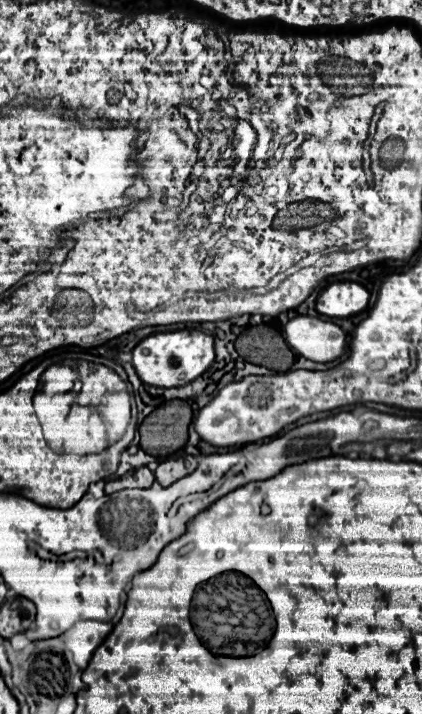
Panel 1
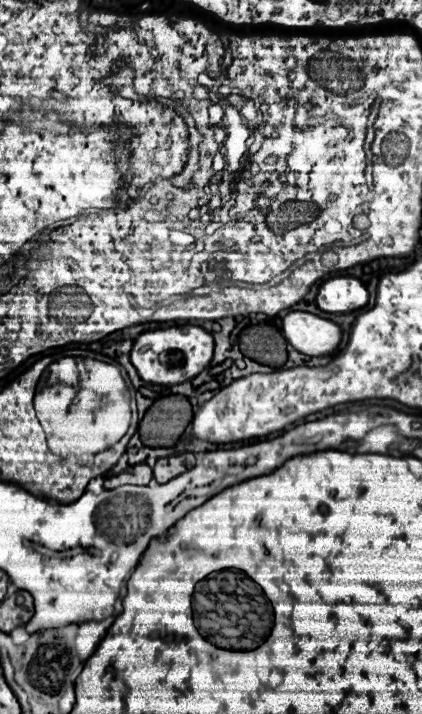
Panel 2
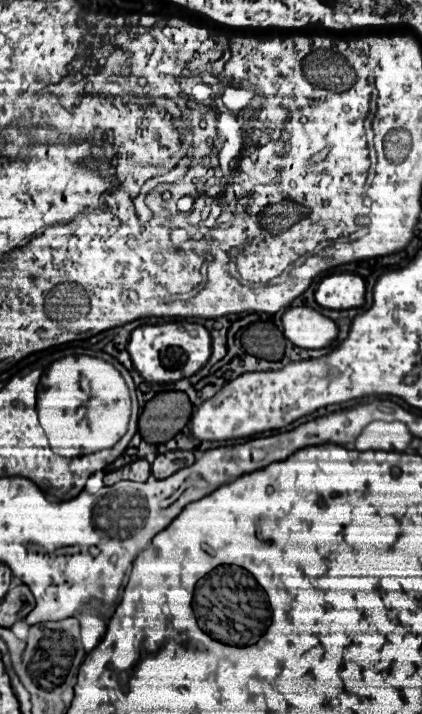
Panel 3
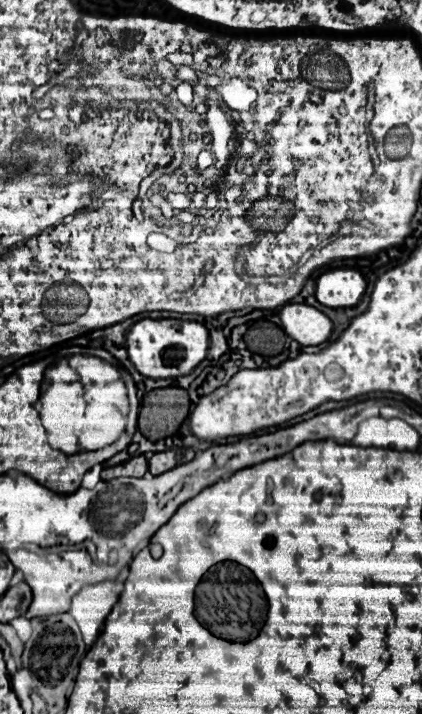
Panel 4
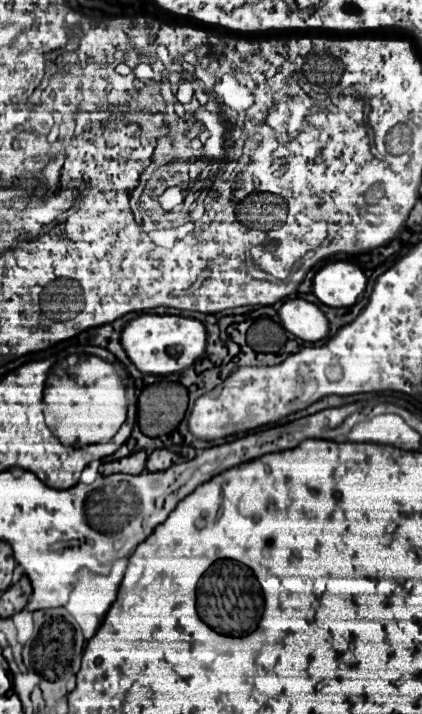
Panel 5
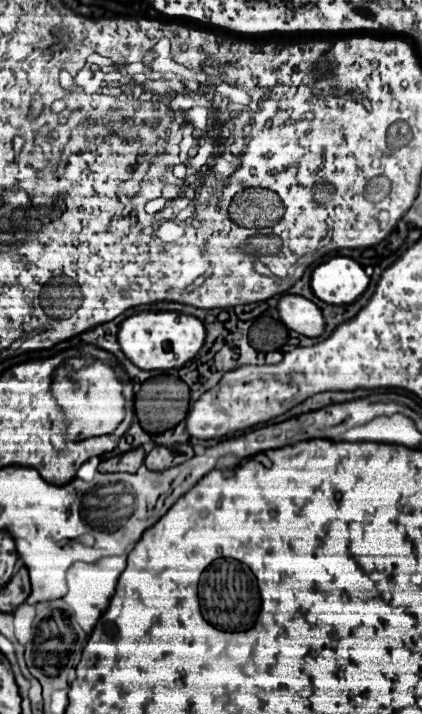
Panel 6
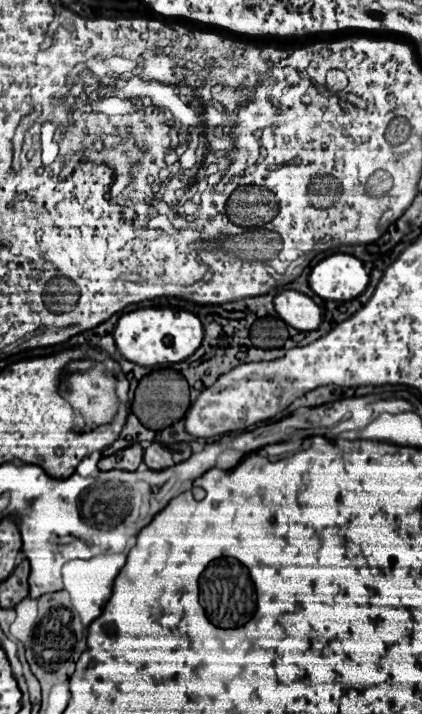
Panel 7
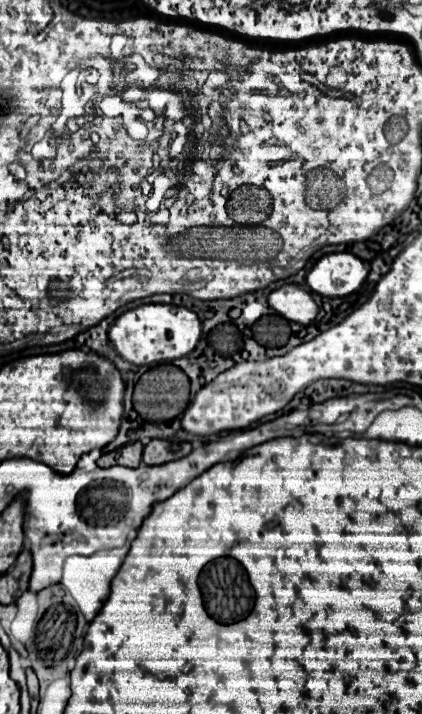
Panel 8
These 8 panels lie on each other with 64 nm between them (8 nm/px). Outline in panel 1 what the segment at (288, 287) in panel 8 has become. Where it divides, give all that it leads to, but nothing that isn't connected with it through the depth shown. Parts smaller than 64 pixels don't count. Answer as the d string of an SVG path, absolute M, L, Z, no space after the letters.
M296 316L286 324L286 342L298 356L314 362L332 362L344 354L346 334L340 326L312 316Z

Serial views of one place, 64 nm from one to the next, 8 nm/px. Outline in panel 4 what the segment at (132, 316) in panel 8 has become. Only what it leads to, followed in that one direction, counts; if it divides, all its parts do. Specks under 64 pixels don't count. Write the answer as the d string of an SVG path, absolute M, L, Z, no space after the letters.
M144 318L126 332L126 350L128 350L128 358L132 360L132 364L142 376L154 378L154 380L178 378L178 376L190 374L206 358L208 330L204 324L190 322L190 320Z

